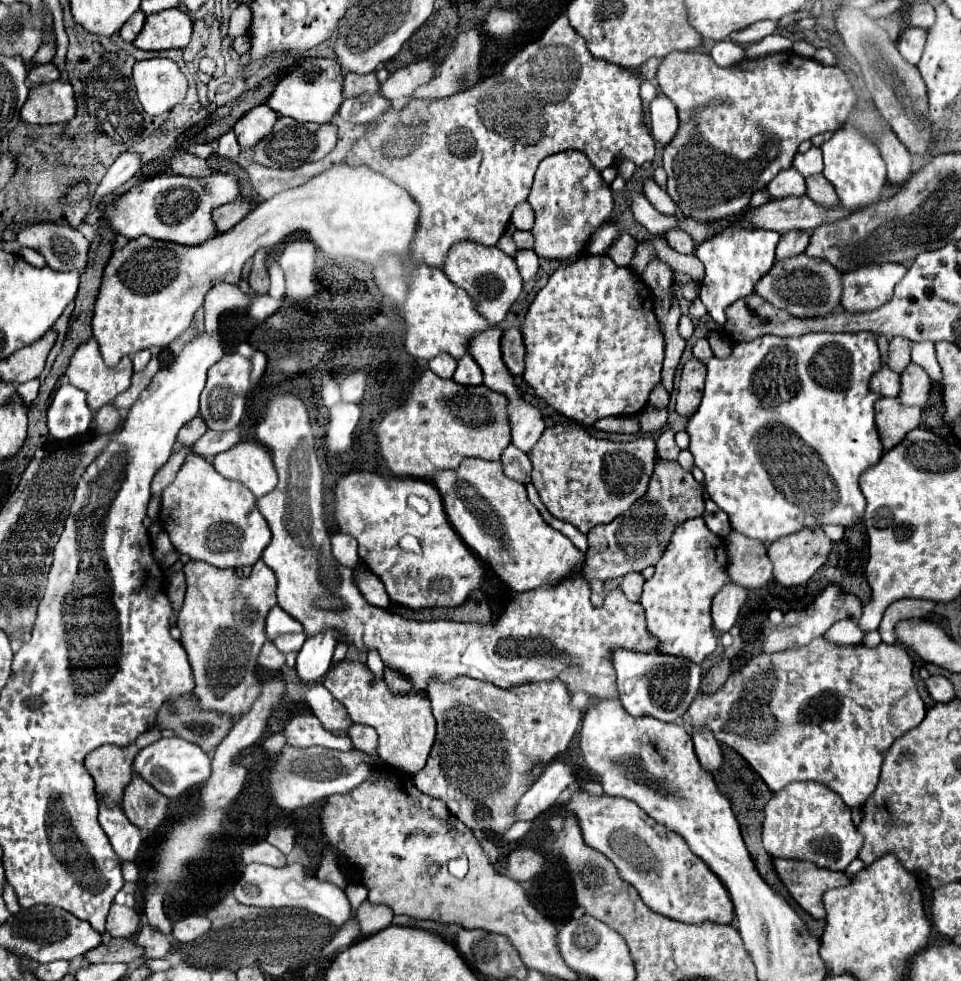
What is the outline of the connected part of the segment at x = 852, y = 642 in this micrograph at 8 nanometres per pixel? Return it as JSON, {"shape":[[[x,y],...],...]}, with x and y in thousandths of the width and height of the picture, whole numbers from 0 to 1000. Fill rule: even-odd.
{"shape":[[[881,630],[881,632],[871,632],[856,648],[861,654],[867,659],[892,659],[898,652],[898,644],[892,640],[892,634]]]}

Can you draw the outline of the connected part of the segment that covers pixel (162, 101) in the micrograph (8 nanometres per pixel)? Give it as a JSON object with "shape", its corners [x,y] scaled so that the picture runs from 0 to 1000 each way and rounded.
{"shape":[[[174,59],[140,63],[138,86],[149,112],[157,118],[170,116],[188,106],[195,96],[193,75],[180,61]]]}

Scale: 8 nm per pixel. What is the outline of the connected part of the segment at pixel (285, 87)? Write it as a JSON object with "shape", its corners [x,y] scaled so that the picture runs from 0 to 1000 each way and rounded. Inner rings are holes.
{"shape":[[[326,57],[313,59],[311,67],[288,86],[288,90],[278,102],[278,106],[290,118],[301,118],[307,120],[309,124],[330,124],[330,126],[344,124],[355,104],[357,104],[357,73],[353,63],[344,59],[326,59]]]}

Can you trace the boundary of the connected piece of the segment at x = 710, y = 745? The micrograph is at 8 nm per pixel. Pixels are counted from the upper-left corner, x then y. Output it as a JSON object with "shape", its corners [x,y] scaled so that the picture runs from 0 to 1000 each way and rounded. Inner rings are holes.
{"shape":[[[734,742],[723,744],[721,748],[721,758],[723,758],[723,769],[729,777],[729,781],[734,785],[738,785],[738,789],[744,789],[752,783],[752,769],[748,762],[748,756],[742,752],[742,748]]]}

